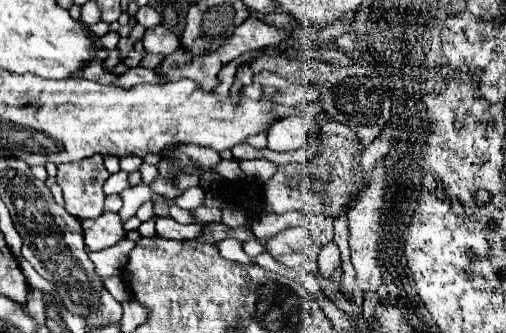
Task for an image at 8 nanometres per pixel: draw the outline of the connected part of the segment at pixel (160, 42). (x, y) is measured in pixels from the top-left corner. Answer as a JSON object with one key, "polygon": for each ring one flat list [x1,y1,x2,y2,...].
{"polygon":[[159,24,159,26,153,26,151,30,145,30,143,46,145,46,145,52,167,56,167,54,173,54,181,46,181,42,167,26]]}

